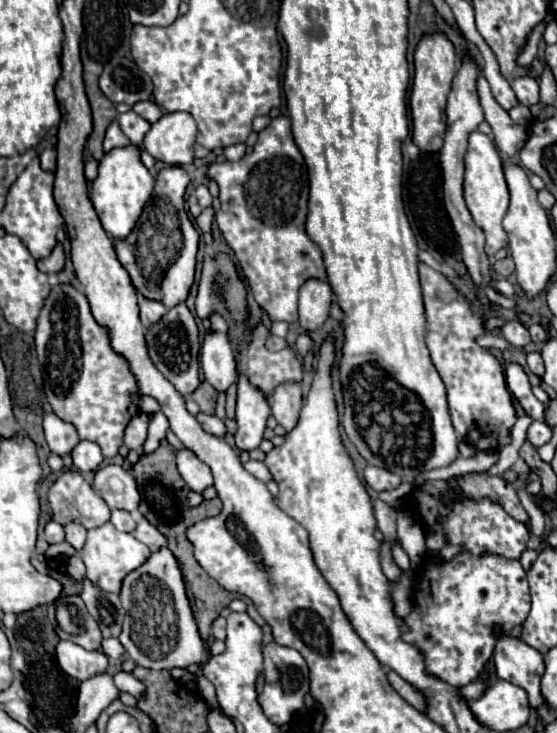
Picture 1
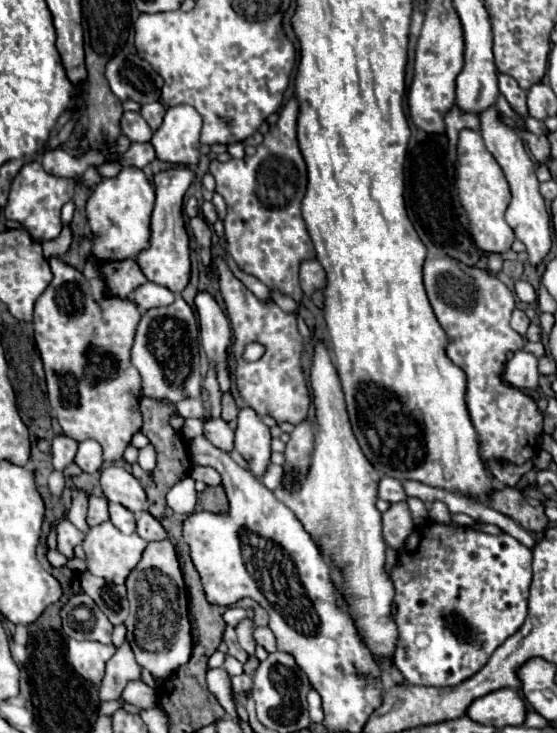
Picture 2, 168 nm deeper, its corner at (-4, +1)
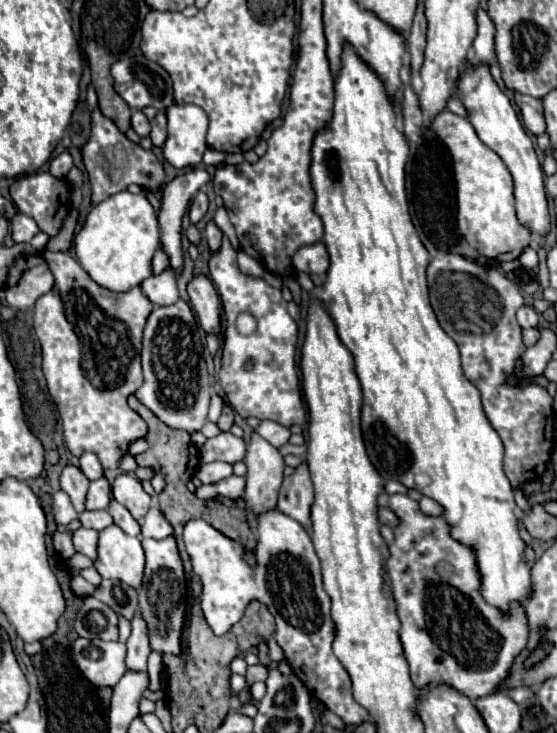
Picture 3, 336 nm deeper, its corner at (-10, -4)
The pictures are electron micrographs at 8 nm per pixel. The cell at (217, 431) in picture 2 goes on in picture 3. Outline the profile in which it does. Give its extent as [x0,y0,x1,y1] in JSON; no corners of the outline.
[200,433,246,463]

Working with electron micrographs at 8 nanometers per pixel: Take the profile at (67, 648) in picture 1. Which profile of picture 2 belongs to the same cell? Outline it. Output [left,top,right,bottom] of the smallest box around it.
[68,642,116,684]

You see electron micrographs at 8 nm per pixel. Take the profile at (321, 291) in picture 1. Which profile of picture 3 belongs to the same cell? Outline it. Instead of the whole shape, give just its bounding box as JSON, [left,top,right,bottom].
[292,241,328,273]

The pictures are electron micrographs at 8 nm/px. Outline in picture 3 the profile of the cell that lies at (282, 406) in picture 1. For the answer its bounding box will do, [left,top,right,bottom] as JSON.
[278,463,314,533]

